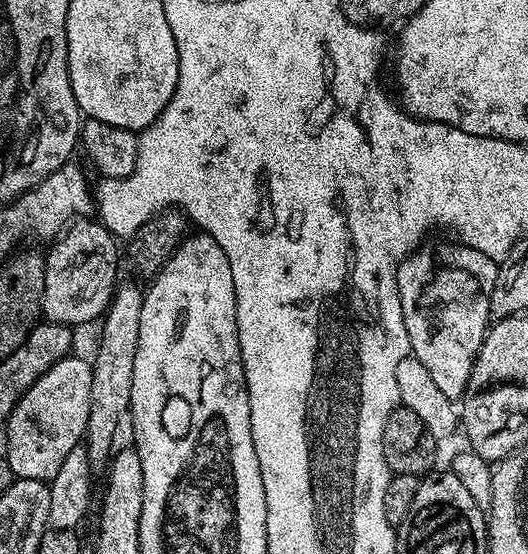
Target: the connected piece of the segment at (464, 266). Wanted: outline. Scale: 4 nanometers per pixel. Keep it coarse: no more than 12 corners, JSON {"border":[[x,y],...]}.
{"border":[[470,246],[397,270],[412,357],[468,391],[498,263]]}

